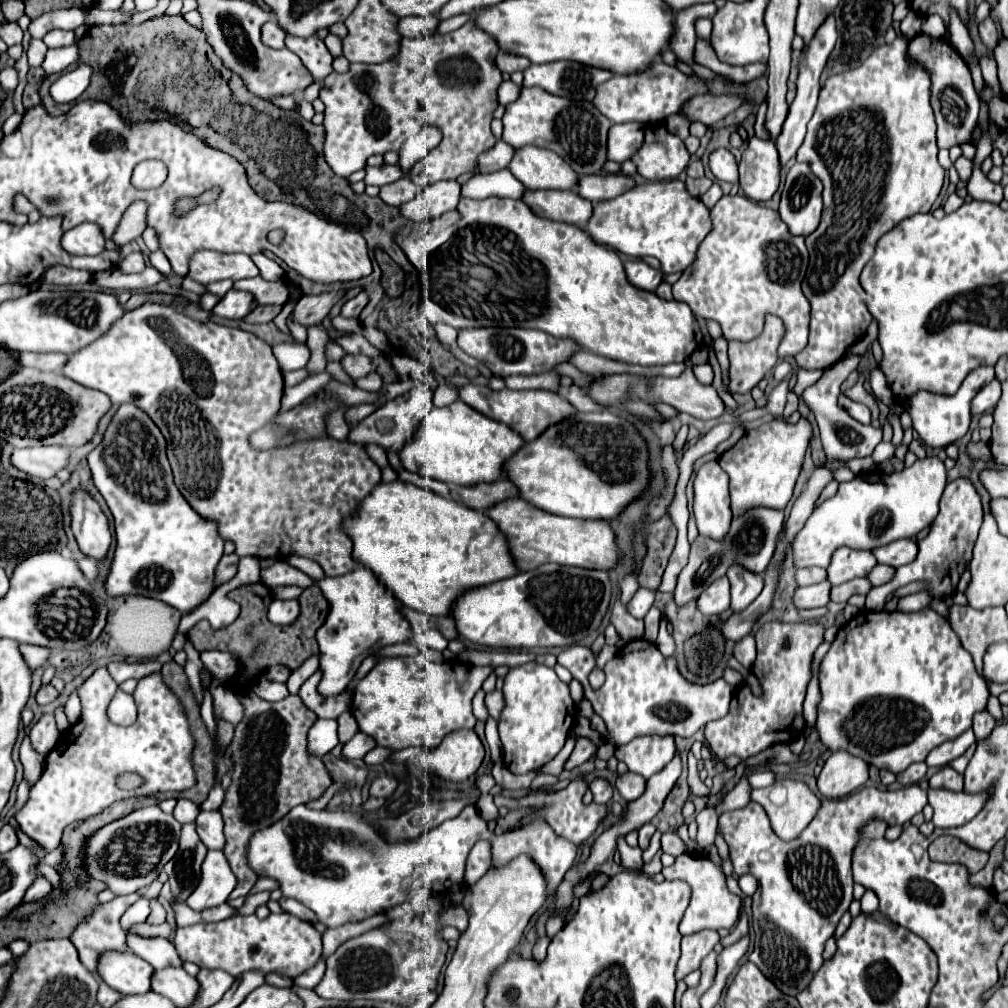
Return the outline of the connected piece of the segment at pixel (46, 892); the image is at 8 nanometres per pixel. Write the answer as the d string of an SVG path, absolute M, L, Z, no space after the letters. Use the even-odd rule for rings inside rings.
M38 878L32 886L30 886L30 890L26 892L26 896L24 896L24 902L34 902L34 900L46 900L48 896L50 896L50 892L52 892L52 886L50 886L50 882L46 880L46 878Z

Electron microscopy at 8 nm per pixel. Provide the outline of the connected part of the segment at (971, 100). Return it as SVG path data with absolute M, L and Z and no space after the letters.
M924 34L910 40L908 54L924 64L932 74L932 108L938 124L938 146L952 148L954 144L970 144L970 136L978 124L978 94L972 86L972 76L964 58L950 50L946 40L932 40Z

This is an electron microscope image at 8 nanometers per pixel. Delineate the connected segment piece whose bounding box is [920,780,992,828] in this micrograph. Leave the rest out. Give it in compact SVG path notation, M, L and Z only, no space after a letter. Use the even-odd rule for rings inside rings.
M926 780L920 786L928 792L928 804L934 808L932 822L936 828L954 828L970 822L980 808L984 808L986 800L992 796L990 790L968 794L968 792L953 792L946 789L934 789L928 786Z

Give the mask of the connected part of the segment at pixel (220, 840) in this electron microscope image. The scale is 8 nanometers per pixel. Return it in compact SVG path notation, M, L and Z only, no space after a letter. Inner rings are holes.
M200 810L198 818L196 818L196 830L200 840L206 844L208 850L222 850L226 840L224 840L224 822L222 822L222 814L218 810Z

